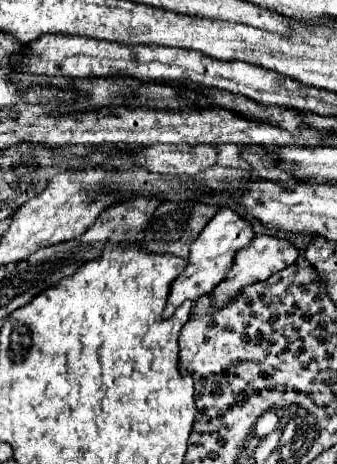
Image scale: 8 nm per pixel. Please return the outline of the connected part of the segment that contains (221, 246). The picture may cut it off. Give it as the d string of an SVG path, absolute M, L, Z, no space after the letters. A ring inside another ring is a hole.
M222 208L214 214L214 218L206 224L206 228L196 236L196 240L190 244L190 254L188 254L188 264L182 270L182 274L172 282L170 286L170 294L168 294L168 302L166 308L162 312L164 318L170 318L174 314L174 310L184 302L184 300L198 300L204 294L212 292L212 286L218 284L226 274L228 268L232 268L232 260L234 254L248 246L250 240L254 238L252 226L240 218L234 210L230 208Z

